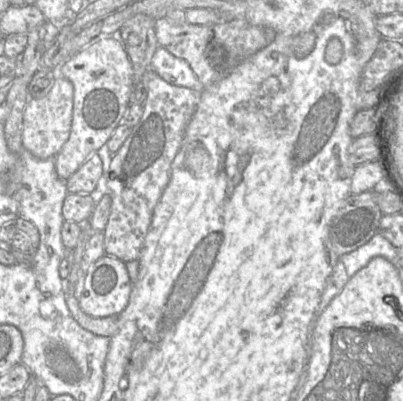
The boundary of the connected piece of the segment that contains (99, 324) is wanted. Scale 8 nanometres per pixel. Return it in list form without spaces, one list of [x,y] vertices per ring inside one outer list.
[[[64,281],[64,292],[67,306],[78,324],[84,329],[92,332],[95,335],[111,338],[117,331],[119,326],[119,316],[112,315],[109,317],[92,317],[86,314],[79,305],[79,300],[66,287]]]

